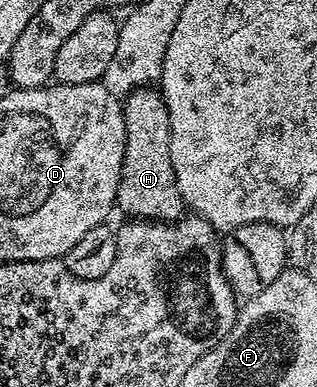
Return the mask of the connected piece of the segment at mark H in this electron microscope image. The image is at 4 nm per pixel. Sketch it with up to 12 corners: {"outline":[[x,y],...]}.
{"outline":[[157,88],[124,99],[116,209],[176,223],[171,132]]}

